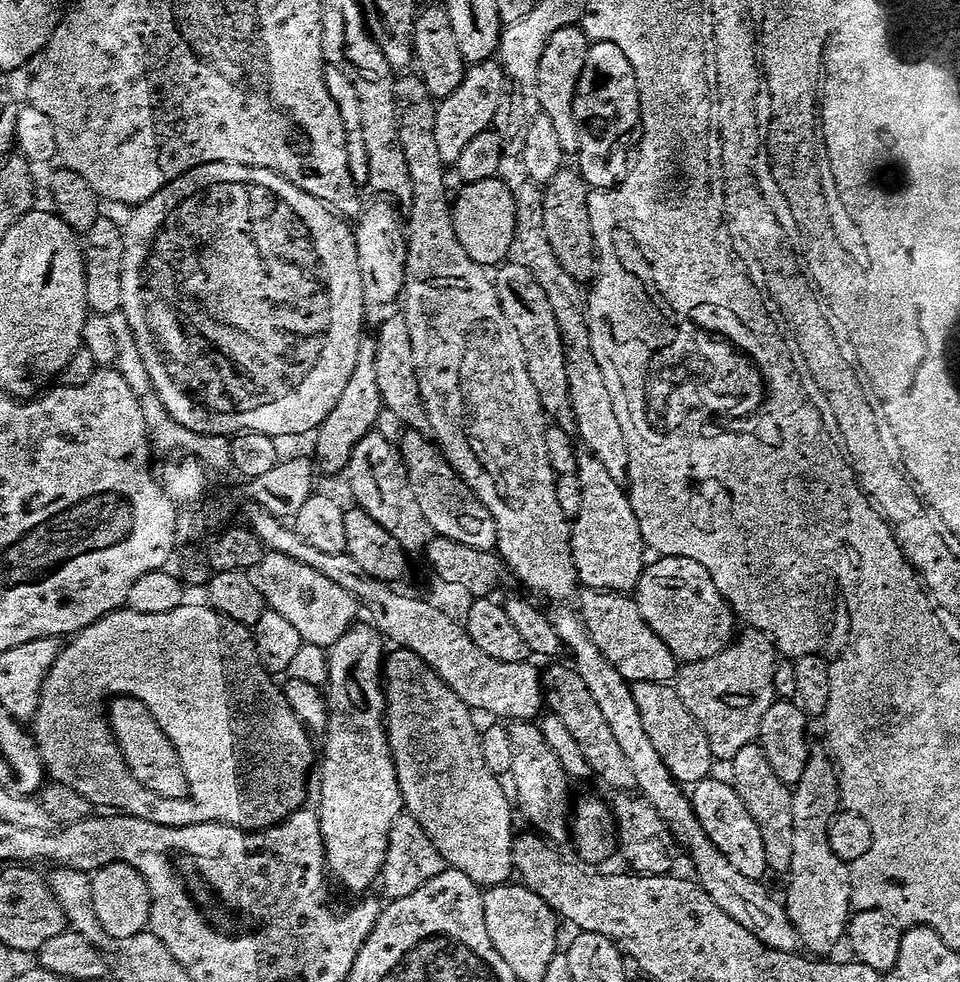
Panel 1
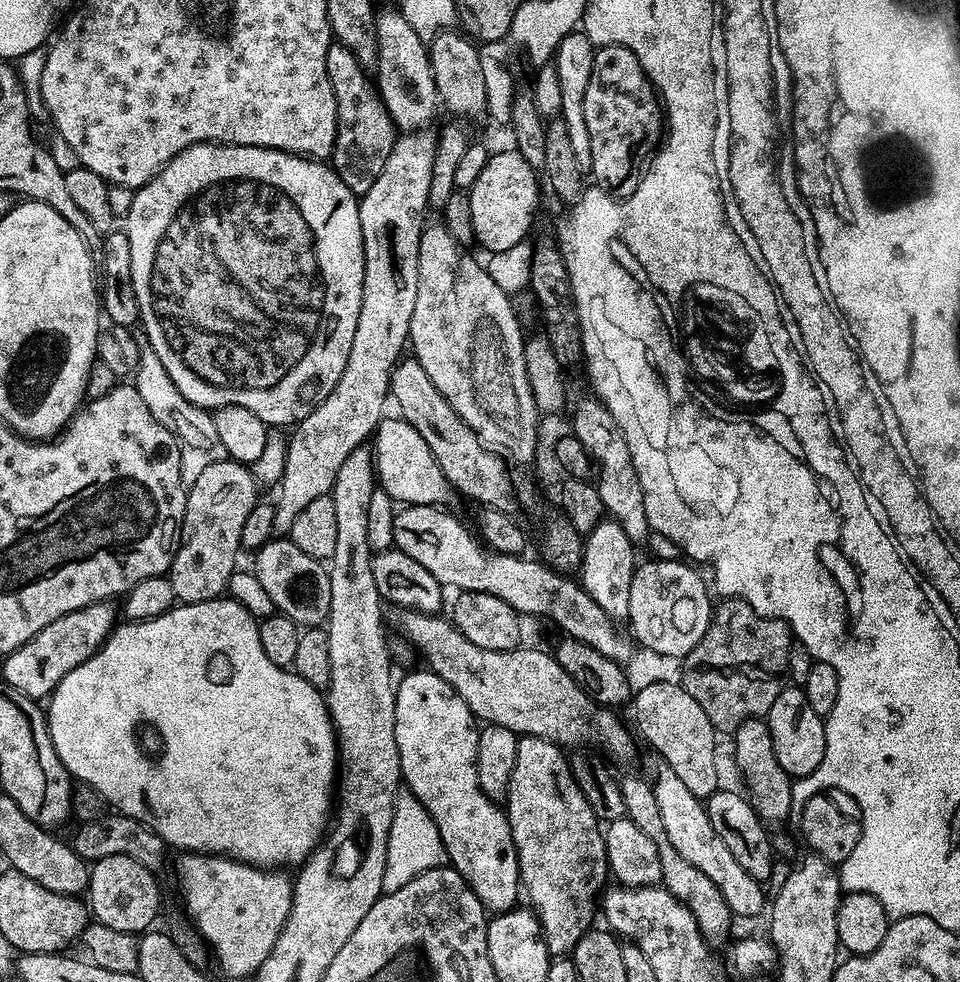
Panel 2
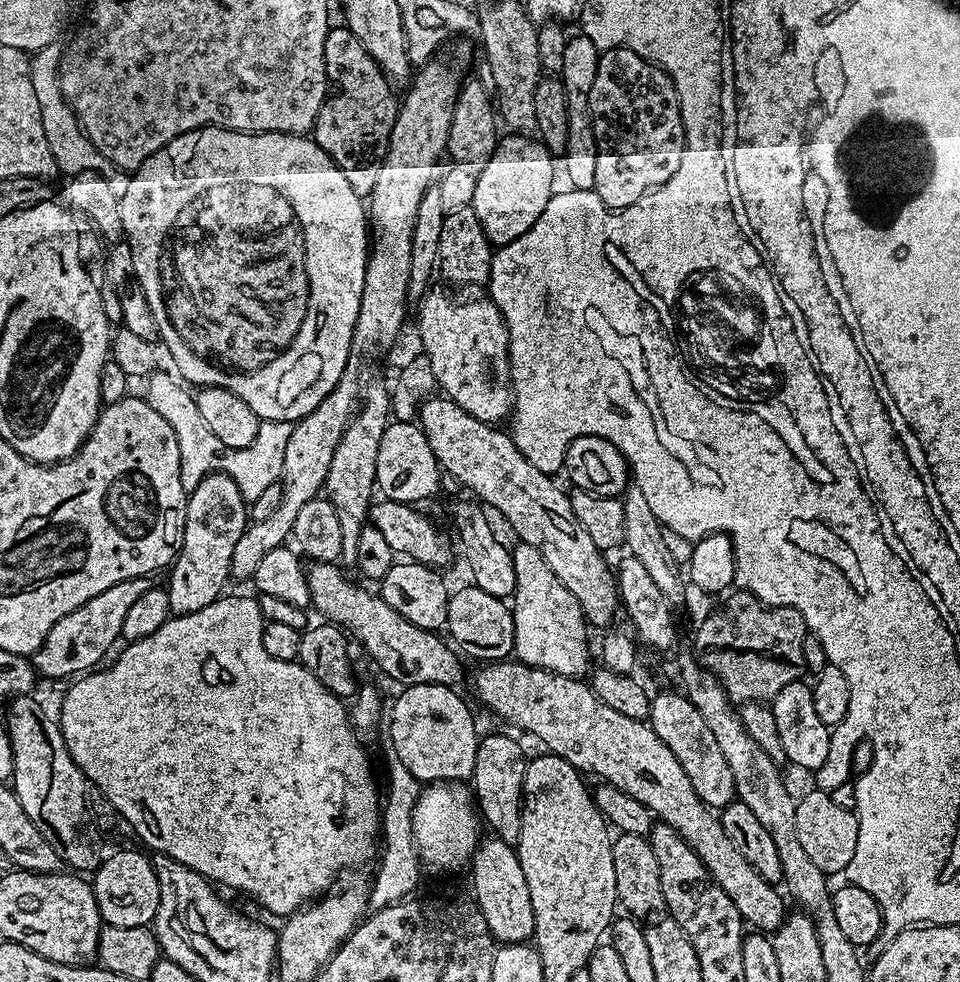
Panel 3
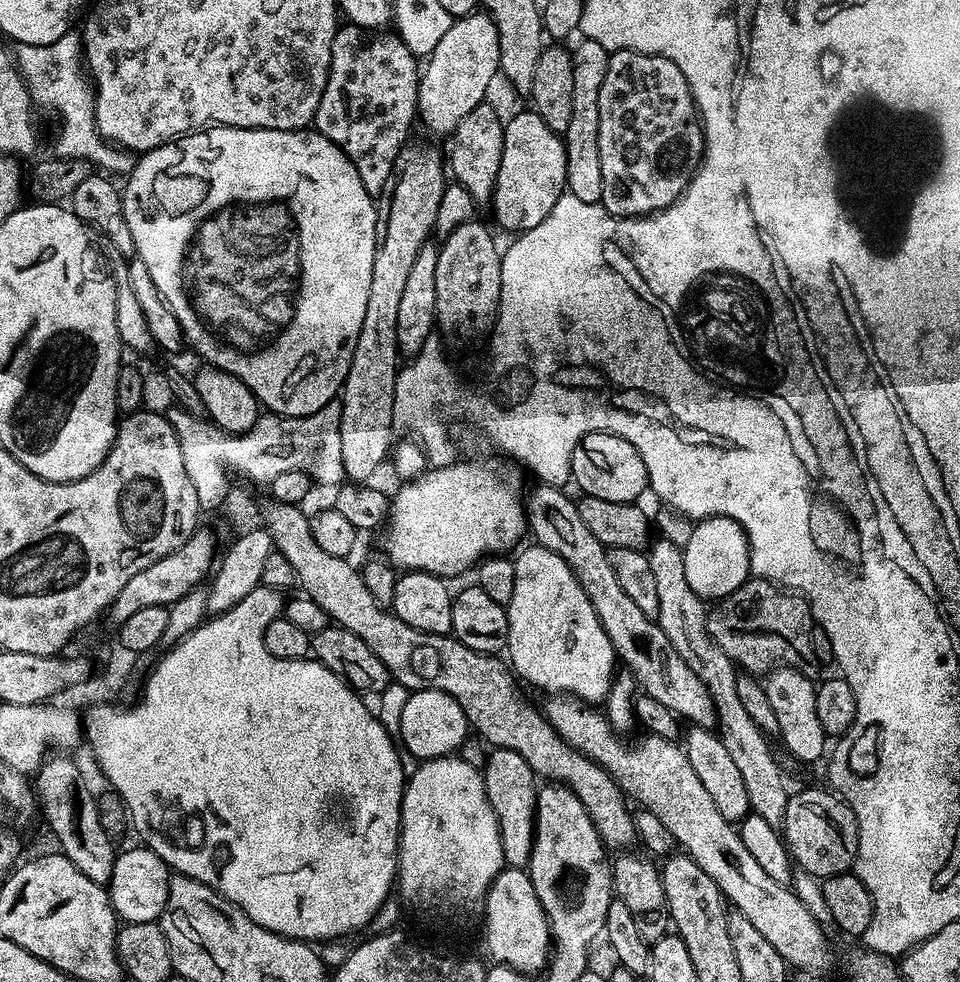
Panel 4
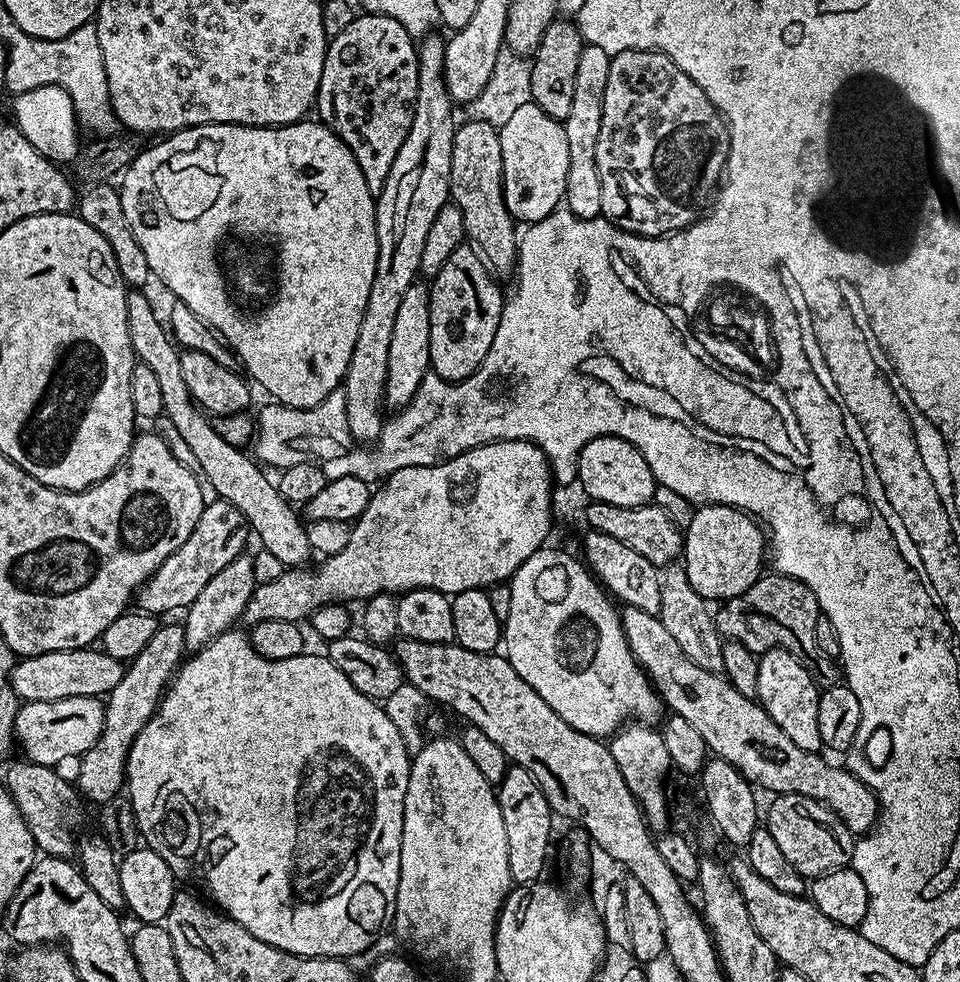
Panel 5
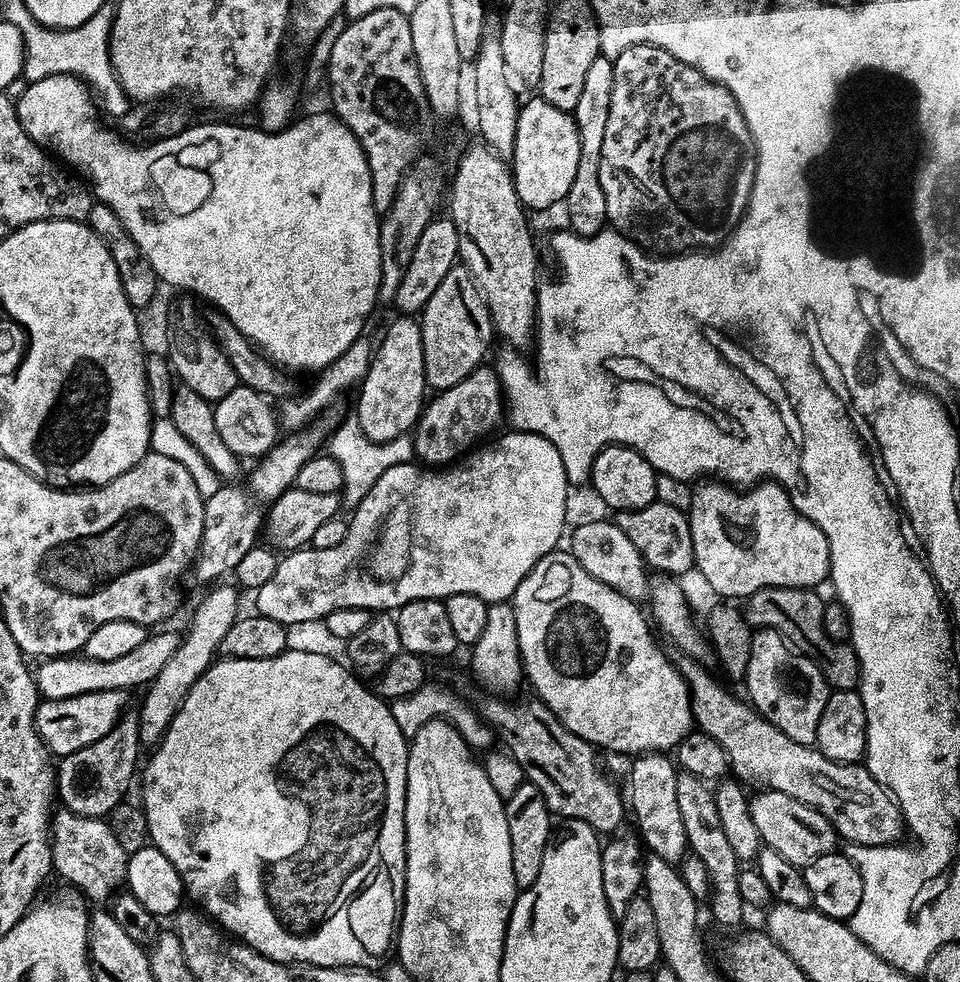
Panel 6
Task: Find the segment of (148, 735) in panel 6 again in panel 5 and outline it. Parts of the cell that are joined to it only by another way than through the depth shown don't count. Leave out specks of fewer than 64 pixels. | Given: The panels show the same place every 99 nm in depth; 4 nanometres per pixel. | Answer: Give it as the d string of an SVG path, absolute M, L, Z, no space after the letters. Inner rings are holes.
M242 554L234 558L234 562L229 562L222 570L218 570L218 574L214 574L214 578L206 582L206 587L198 593L198 598L194 598L194 602L186 610L185 616L188 617L183 617L185 649L195 654L210 642L214 642L214 638L218 638L222 633L233 631L243 617L250 602L250 594L254 594L256 585L251 555Z

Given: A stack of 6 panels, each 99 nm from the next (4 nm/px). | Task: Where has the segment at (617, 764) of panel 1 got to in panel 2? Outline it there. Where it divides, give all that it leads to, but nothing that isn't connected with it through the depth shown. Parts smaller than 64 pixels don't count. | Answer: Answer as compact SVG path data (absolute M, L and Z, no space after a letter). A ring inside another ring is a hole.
M628 772L624 777L619 777L624 816L632 820L634 826L638 826L638 830L645 832L650 837L650 842L654 842L654 846L658 846L658 858L662 862L660 884L667 888L670 894L674 894L674 898L678 898L678 902L682 902L682 906L686 906L690 914L694 914L694 922L703 934L704 941L710 946L724 943L727 945L734 917L730 906L726 906L726 898L722 898L722 892L714 886L714 882L710 882L710 878L706 878L706 874L702 874L702 870L695 868L691 862L686 862L686 858L682 858L682 854L678 854L674 846L670 846L670 838L666 838L666 826L662 826L662 813L658 811L658 801L654 799L654 790L651 783L643 775L640 776Z

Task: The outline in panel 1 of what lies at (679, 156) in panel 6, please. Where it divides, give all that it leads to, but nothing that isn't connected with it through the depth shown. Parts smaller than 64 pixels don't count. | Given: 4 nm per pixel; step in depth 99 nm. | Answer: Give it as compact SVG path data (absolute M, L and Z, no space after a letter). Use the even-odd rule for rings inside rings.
M594 40L588 45L586 62L578 78L574 94L572 112L576 116L578 129L578 167L589 189L617 187L616 147L628 144L637 135L640 123L640 91L630 66L630 58L621 50L620 45L609 40Z

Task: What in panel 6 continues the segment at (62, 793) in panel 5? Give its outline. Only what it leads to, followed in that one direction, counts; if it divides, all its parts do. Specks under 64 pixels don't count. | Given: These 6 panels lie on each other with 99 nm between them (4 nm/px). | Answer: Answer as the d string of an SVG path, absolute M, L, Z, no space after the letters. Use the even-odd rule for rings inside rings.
M60 810L53 815L50 835L53 873L77 884L81 888L77 889L89 901L107 901L125 883L130 854L122 850L118 838L114 838L114 830L110 830L107 819Z

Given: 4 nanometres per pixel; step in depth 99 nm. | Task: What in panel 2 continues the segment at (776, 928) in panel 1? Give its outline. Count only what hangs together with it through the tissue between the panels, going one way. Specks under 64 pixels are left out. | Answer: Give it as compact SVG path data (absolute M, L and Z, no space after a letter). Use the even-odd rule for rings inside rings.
M649 751L647 755L643 771L654 790L654 799L658 801L658 811L662 813L662 826L666 826L670 846L674 846L674 850L678 850L686 862L691 862L695 868L702 870L702 874L706 874L706 878L710 878L710 882L714 882L714 886L722 892L722 898L726 898L726 906L730 906L733 917L756 916L763 908L765 911L766 896L764 900L761 881L746 874L746 870L742 870L741 864L734 859L734 854L730 854L726 842L722 842L718 830L714 830L710 822L705 801L690 794L690 789L657 752Z

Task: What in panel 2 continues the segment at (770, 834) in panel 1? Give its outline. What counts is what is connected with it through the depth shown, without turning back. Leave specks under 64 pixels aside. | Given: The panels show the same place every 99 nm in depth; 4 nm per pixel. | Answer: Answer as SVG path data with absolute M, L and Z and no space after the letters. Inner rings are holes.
M757 718L742 722L736 728L731 740L736 747L736 768L744 779L743 791L752 804L752 809L760 815L765 825L782 823L794 807L792 798L794 780L786 774L786 770L782 770L782 762L778 762L778 754L774 754L774 738L770 738L767 719Z

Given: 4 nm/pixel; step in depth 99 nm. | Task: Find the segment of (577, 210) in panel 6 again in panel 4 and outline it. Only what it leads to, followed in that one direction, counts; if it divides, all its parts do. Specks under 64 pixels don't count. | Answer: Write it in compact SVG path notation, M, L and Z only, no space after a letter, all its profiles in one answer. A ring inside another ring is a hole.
M581 39L577 48L571 49L572 69L574 70L574 106L570 113L570 126L562 133L566 150L566 192L574 198L582 198L582 202L599 204L602 198L602 158L598 150L598 94L602 90L602 82L606 79L606 66L609 53L598 42Z

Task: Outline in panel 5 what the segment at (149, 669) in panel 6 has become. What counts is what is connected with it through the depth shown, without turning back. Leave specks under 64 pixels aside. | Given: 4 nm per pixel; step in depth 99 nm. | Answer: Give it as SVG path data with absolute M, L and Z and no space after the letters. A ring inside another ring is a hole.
M89 646L17 659L12 665L12 683L16 695L24 702L50 702L58 698L83 696L104 698L110 690L114 690L114 686L118 686L125 667L125 661L110 658L110 654Z

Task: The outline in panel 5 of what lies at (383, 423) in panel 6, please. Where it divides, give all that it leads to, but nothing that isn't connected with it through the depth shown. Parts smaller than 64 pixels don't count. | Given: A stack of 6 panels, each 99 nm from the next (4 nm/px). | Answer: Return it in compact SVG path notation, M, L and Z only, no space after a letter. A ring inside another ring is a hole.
M417 282L402 294L402 303L390 337L390 362L386 362L384 402L389 409L402 410L414 398L422 378L430 371L430 298L429 285Z

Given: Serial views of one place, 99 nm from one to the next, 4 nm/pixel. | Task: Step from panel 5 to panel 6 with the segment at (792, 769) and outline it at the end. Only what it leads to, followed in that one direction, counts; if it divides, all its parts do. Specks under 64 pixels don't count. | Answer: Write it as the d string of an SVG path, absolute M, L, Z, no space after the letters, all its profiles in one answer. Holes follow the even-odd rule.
M681 655L678 667L692 693L692 719L728 756L731 771L745 785L756 790L790 794L806 806L818 810L834 826L837 837L848 844L873 848L898 844L905 839L906 825L891 792L872 777L863 763L843 764L821 754L819 748L786 738L778 726L761 716L751 703L739 700L723 688L693 657Z

